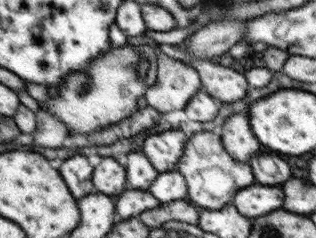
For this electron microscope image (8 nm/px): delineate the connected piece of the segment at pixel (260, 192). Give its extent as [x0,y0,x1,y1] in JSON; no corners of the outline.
[233,185,283,217]

